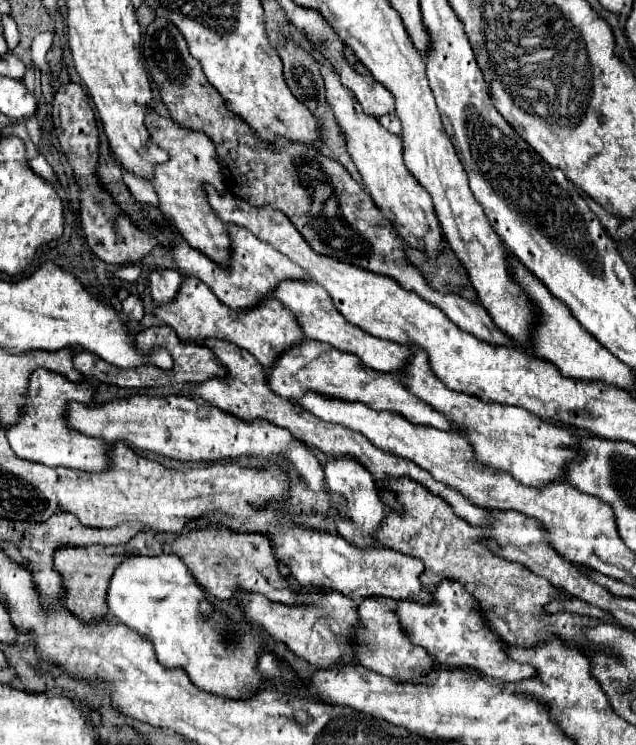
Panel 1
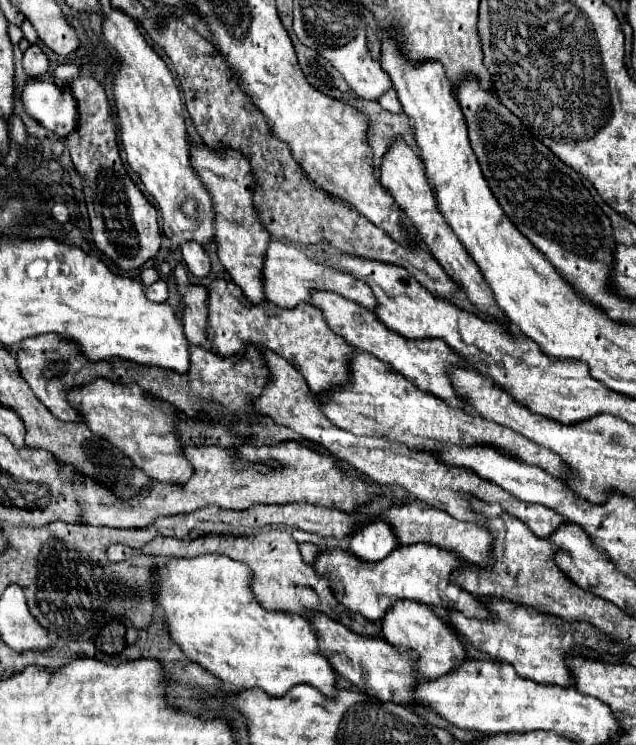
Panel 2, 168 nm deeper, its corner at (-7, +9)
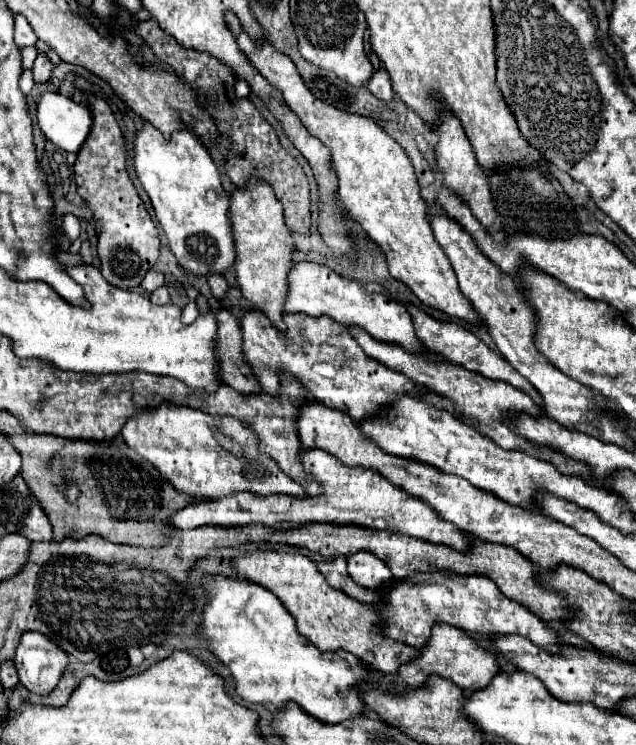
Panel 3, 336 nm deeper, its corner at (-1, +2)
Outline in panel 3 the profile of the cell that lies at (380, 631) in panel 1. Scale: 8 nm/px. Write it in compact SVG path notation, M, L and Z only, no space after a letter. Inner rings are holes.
M434 625L432 637L426 649L420 651L418 659L402 665L398 671L398 677L408 687L420 687L430 675L440 675L440 677L452 679L464 691L478 691L478 689L484 689L498 673L500 673L498 659L490 651L480 647L468 633L452 625Z

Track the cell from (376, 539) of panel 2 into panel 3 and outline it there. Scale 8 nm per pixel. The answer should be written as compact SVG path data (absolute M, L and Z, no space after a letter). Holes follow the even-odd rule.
M360 551L348 557L348 575L364 589L378 591L392 581L392 573L386 563L368 551Z

